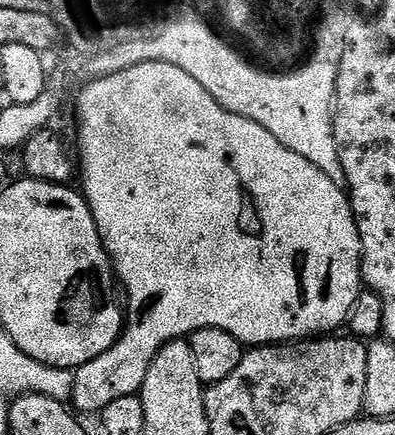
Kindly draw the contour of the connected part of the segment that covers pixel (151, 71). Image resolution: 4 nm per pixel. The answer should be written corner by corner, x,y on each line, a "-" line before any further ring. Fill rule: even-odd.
141,63
137,67
117,71
117,75
97,77
88,82
79,93
77,161
78,164
79,161
83,164
81,192
87,198
87,206
91,208
117,281
128,288
129,303
125,308
123,332
113,343
113,347
97,355
97,359
74,370
75,382
71,401
80,414
99,415
105,407
109,407
109,403
113,403
113,399
136,396
142,390
145,375
149,375
153,359
162,351
164,345
168,345
170,341
190,338
191,334
199,329
220,329
243,342
244,346
258,347
294,343
300,339
314,338
316,335
327,335
338,330
335,329
338,325
348,324
351,308
357,303
365,282
363,244
351,210
351,199
344,186
333,183
333,179
329,179
325,171
317,171
317,167
313,167
309,159
301,159
297,151
289,151
289,147
277,143
277,139
273,139
273,135
269,135
265,127
241,115
225,111
225,107
221,107
221,103
217,103
217,99
213,99
213,95
209,95
209,91
205,91
205,87
197,83
197,79
193,79
193,75
185,75
185,71
181,71
181,67
173,67
173,63

